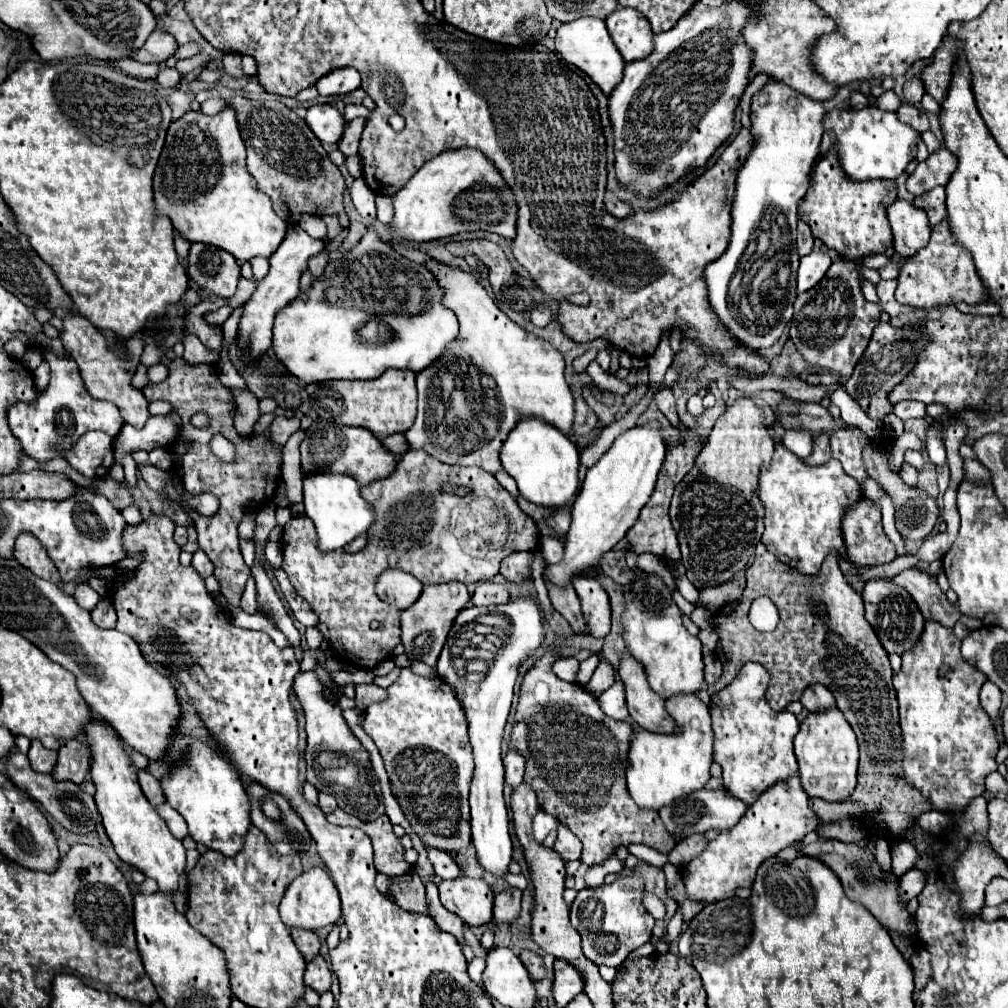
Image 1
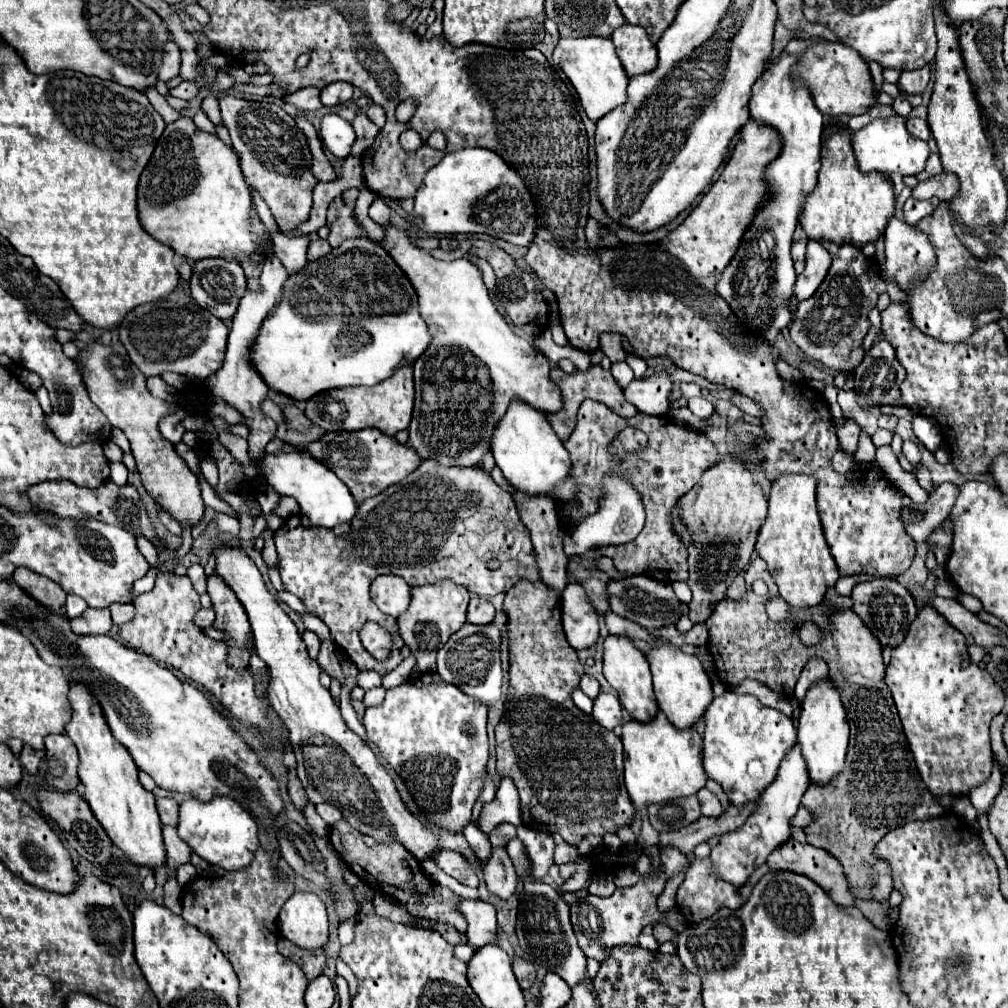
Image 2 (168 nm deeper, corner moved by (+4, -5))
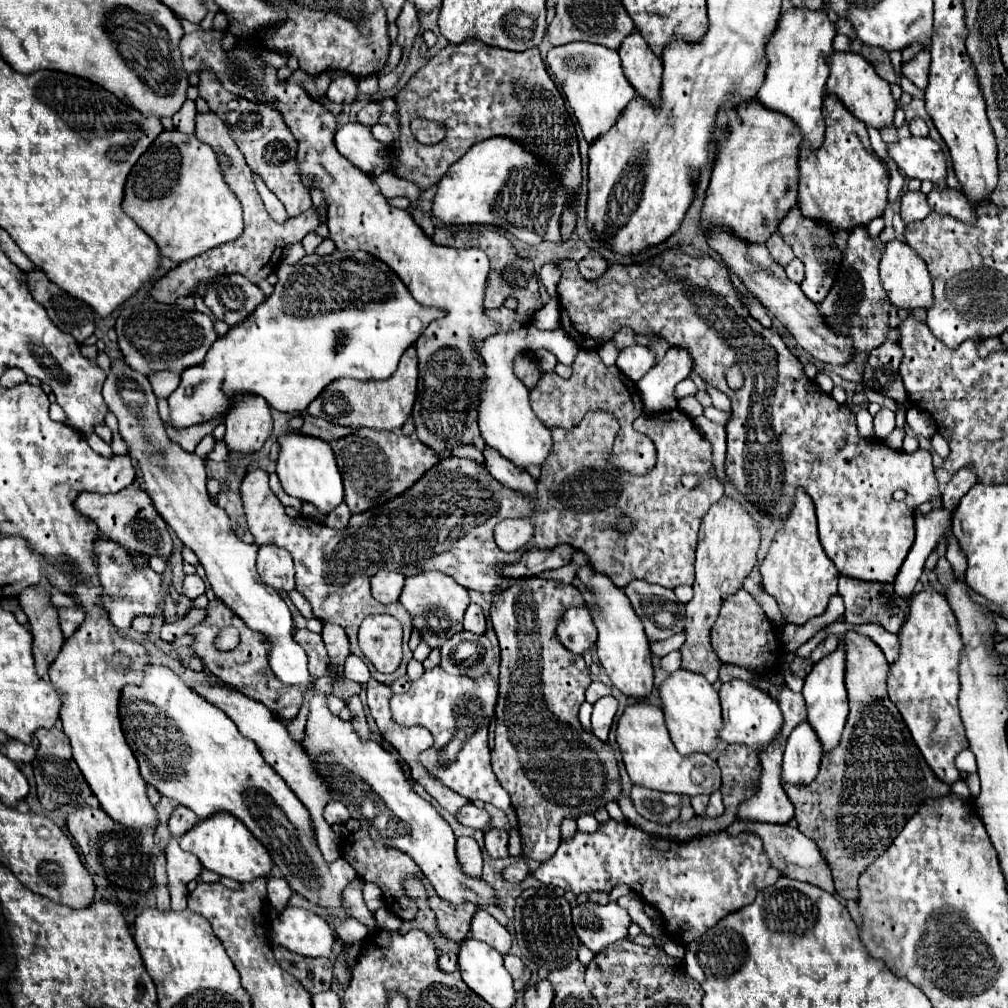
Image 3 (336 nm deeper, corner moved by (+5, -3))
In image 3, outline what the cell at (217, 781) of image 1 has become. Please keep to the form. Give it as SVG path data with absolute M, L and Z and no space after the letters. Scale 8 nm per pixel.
M217 813L209 819L199 821L193 829L179 837L179 843L181 849L193 853L205 869L215 871L221 877L235 879L239 883L249 883L259 877L267 879L273 869L273 859L267 853L267 849L251 835L249 829L245 829L245 825L239 819L229 817L229 813Z

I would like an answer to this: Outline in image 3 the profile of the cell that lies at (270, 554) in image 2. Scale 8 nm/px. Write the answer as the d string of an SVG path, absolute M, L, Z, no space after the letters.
M263 545L257 554L257 573L263 583L275 591L293 591L295 589L295 571L289 552L276 545Z

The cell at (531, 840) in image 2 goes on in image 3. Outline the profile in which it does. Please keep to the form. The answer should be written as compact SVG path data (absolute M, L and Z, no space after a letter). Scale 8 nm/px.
M519 857L517 863L503 869L503 877L509 883L521 883L527 877L527 873L529 873L529 869L527 869L527 859L525 857Z

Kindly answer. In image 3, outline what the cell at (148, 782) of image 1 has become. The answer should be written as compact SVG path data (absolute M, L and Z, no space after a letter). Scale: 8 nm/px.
M177 807L169 819L169 829L175 837L181 837L185 833L185 829L191 829L199 819L195 817L195 813L187 807Z

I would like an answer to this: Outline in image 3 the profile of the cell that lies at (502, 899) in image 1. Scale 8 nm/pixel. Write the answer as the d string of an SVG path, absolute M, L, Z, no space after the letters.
M491 827L485 833L485 849L491 857L509 857L509 831Z

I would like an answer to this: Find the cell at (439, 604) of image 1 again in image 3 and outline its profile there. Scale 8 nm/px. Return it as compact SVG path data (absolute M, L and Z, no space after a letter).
M423 571L413 577L407 577L399 601L413 617L413 623L421 631L423 641L433 649L441 647L449 637L463 631L463 615L467 605L471 603L467 589L441 571Z

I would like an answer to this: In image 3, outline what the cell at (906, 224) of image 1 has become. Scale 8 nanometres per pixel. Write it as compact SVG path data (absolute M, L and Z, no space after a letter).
M897 239L887 243L887 249L881 257L881 285L883 291L887 293L889 303L895 309L903 309L903 311L911 311L911 309L929 309L933 305L933 293L931 293L931 277L927 271L927 265L923 263L923 259L909 249L905 243L899 243Z

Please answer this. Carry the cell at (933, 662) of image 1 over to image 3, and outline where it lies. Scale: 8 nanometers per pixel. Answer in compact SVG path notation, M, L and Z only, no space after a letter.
M925 587L911 599L909 617L903 623L903 629L899 631L899 639L901 653L899 659L891 665L887 681L889 699L903 715L903 721L909 727L913 741L921 749L935 775L945 783L953 783L959 779L955 757L959 751L969 747L957 707L957 667L963 643L957 631L953 611L941 591L937 591L935 587Z

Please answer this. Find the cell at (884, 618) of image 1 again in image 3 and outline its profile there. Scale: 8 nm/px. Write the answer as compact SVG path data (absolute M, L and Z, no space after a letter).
M839 577L839 595L845 601L845 621L851 625L881 623L887 631L899 633L905 621L907 603L897 603L893 585L869 583Z

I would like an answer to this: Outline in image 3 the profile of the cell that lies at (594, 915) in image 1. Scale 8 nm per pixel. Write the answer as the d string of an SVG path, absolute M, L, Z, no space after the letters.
M613 901L607 905L583 903L573 907L573 925L581 943L593 953L599 953L607 945L627 937L631 919L627 911Z

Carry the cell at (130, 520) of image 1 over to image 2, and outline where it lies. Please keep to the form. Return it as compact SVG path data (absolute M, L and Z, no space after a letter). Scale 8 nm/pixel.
M142 536L136 537L137 547L151 567L158 564L158 553L155 546Z

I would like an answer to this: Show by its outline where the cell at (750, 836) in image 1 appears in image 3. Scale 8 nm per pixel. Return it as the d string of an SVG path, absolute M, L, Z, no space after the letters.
M807 721L799 723L785 745L783 753L783 781L791 785L807 785L817 777L819 763L823 757L823 749L819 749L819 737L807 725Z

